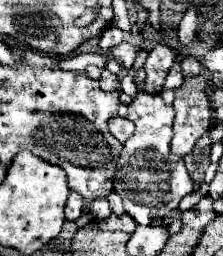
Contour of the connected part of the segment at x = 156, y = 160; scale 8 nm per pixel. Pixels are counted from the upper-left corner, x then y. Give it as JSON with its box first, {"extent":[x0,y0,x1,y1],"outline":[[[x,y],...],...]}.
{"extent":[114,93,194,225],"outline":[[[140,93],[128,105],[128,119],[136,125],[134,135],[124,143],[118,167],[114,173],[114,193],[118,193],[124,201],[124,209],[134,217],[138,225],[150,225],[156,217],[166,217],[168,211],[176,209],[180,199],[194,191],[194,181],[190,179],[182,157],[172,155],[170,139],[172,139],[172,121],[174,109],[166,105],[160,93]]]}

